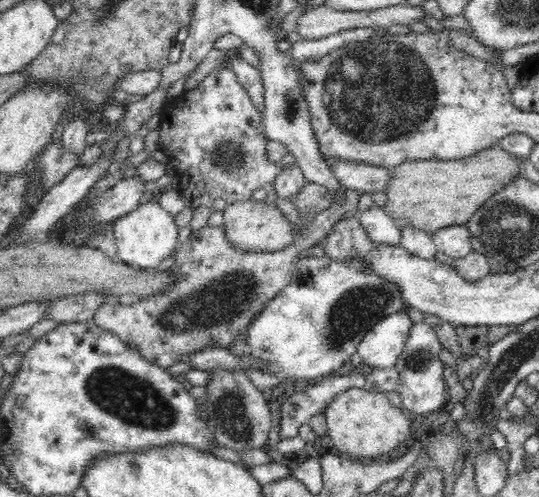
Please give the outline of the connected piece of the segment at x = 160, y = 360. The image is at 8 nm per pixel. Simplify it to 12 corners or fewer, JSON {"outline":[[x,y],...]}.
{"outline":[[205,226],[175,289],[92,321],[165,369],[227,348],[291,282],[301,249],[235,250]]}

